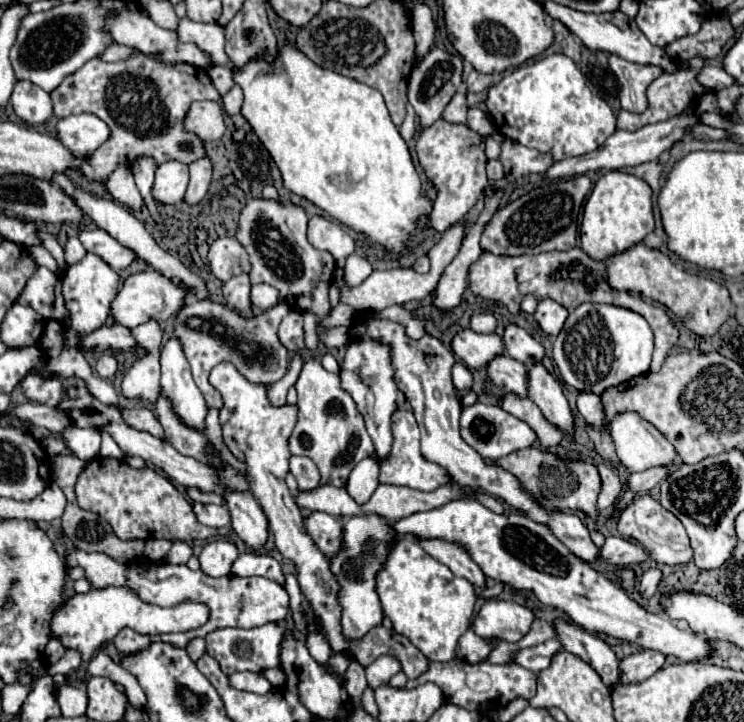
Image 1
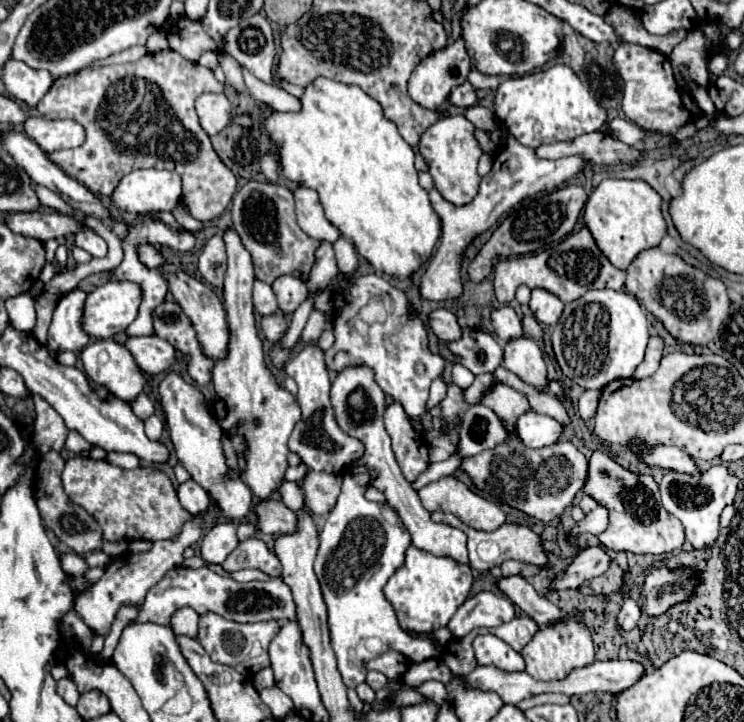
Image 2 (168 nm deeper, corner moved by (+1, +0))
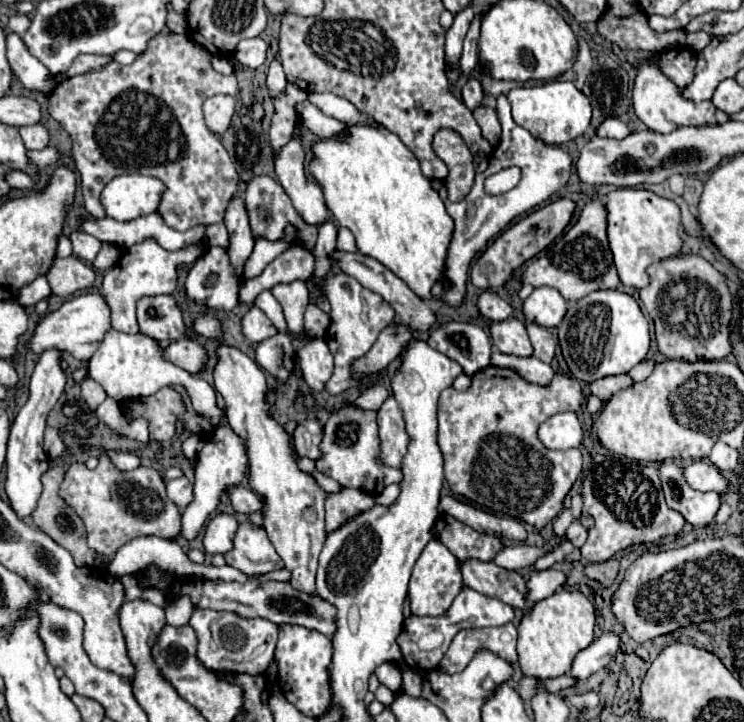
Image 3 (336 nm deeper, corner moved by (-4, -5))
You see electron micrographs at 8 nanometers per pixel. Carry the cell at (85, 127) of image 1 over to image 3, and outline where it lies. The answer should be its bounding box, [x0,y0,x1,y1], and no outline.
[19,123,51,151]

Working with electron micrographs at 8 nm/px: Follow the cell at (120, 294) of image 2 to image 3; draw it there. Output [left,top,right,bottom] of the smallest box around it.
[29,293,111,359]

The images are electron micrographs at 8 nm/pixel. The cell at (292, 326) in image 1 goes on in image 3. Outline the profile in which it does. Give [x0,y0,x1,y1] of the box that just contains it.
[243,307,277,343]

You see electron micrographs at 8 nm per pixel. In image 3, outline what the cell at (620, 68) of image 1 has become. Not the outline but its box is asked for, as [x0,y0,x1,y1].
[633,59,727,133]

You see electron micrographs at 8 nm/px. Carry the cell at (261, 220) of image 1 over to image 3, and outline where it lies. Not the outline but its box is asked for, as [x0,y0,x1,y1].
[245,177,317,251]

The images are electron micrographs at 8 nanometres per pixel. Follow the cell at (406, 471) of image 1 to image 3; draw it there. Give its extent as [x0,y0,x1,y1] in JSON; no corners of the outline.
[377,397,409,469]

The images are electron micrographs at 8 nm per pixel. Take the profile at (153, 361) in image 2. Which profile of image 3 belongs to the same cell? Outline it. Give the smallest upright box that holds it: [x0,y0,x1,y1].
[163,337,207,375]

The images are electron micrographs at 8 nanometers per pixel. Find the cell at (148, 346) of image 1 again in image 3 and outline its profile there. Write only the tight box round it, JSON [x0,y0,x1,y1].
[99,239,203,335]

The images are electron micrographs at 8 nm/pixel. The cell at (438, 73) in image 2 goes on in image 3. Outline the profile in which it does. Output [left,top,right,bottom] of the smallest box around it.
[459,15,479,75]

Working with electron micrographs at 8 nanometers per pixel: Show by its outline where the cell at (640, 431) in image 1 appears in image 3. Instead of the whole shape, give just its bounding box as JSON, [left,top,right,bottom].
[683,461,727,495]

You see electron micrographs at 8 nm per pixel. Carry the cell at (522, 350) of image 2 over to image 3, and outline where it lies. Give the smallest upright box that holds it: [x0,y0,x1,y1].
[491,317,533,357]

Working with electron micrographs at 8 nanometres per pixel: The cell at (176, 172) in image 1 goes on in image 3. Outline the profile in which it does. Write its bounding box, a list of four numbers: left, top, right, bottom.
[101,175,165,221]

